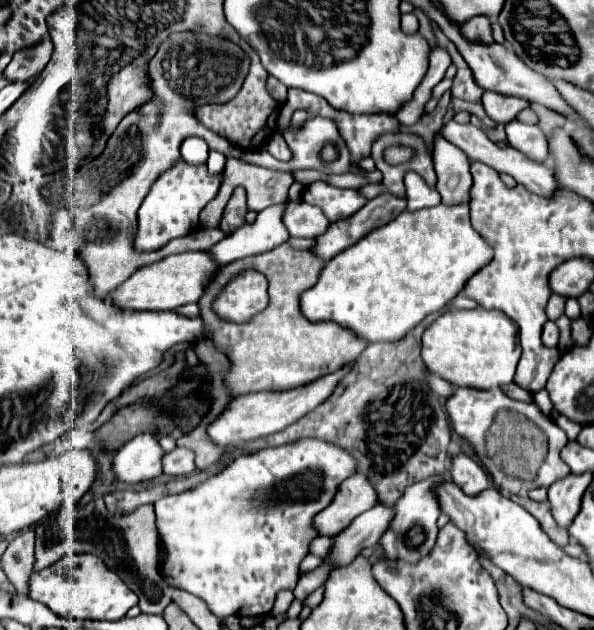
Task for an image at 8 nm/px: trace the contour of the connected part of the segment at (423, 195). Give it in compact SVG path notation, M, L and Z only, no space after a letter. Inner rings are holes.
M408 171L404 177L404 185L406 185L406 195L408 195L408 207L406 207L408 211L440 205L440 193L428 187L426 181L418 173Z

